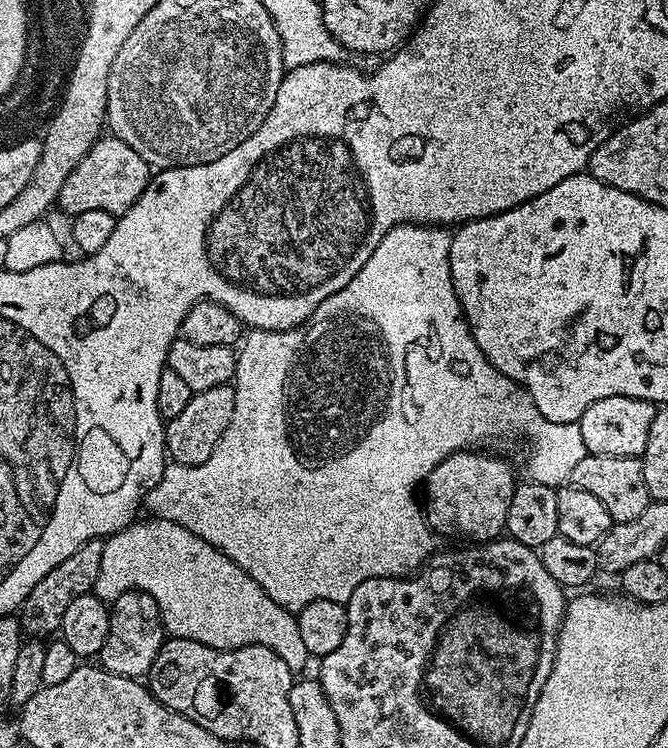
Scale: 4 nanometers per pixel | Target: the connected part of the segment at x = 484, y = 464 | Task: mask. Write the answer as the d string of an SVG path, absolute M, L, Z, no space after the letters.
M465 450L450 454L438 466L432 468L432 473L426 481L428 497L423 497L422 511L428 517L428 525L441 537L465 536L468 542L487 542L497 539L505 531L506 510L510 506L510 498L518 483L517 477L512 477L512 468L500 456L487 456L484 450Z

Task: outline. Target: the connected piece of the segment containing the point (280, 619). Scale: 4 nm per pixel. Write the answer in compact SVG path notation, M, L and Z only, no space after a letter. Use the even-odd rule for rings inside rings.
M137 519L121 532L115 532L104 540L102 566L98 566L98 582L94 589L94 595L98 599L111 602L133 590L145 592L150 594L150 598L154 598L154 602L158 602L164 630L169 637L197 640L221 650L251 644L266 646L266 650L274 650L274 654L278 654L278 658L286 662L293 674L303 673L300 671L310 663L310 657L306 645L302 643L302 634L298 631L298 622L293 613L278 606L278 602L274 602L274 598L270 598L270 594L266 594L266 590L262 590L262 586L258 586L258 582L254 582L254 578L250 578L250 574L242 570L242 566L235 564L210 542L198 538L181 524L169 520L147 519Z

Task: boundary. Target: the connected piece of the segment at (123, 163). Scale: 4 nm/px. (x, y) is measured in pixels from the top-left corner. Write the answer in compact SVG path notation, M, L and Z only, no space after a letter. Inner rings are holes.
M111 134L105 135L92 145L86 153L70 170L70 178L62 182L62 190L58 199L58 208L68 212L69 217L82 214L82 210L106 210L114 217L120 217L146 190L150 179L150 166L126 142L122 142Z

